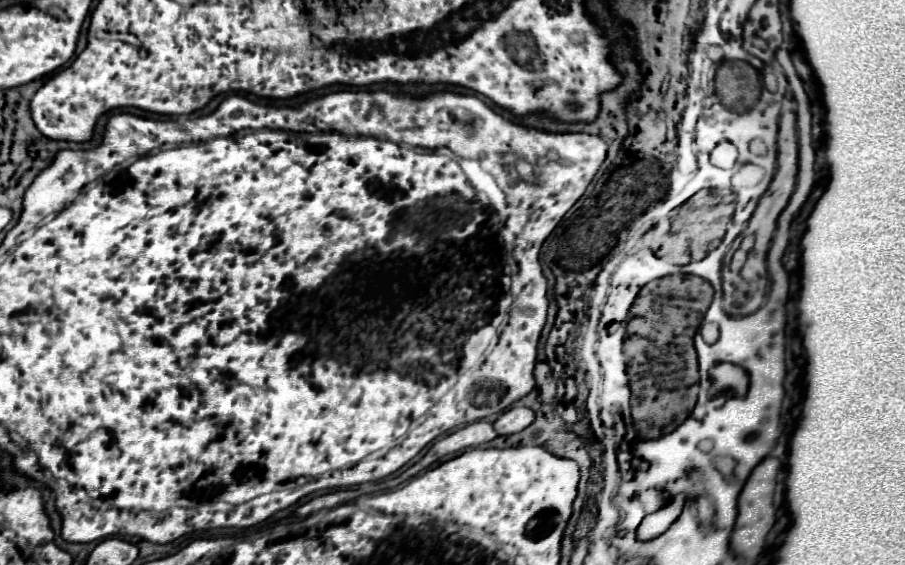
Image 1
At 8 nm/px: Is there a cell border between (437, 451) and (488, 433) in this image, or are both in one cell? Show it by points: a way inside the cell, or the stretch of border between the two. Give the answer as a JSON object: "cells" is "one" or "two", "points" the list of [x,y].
{"cells":"one","points":[[462,443]]}

